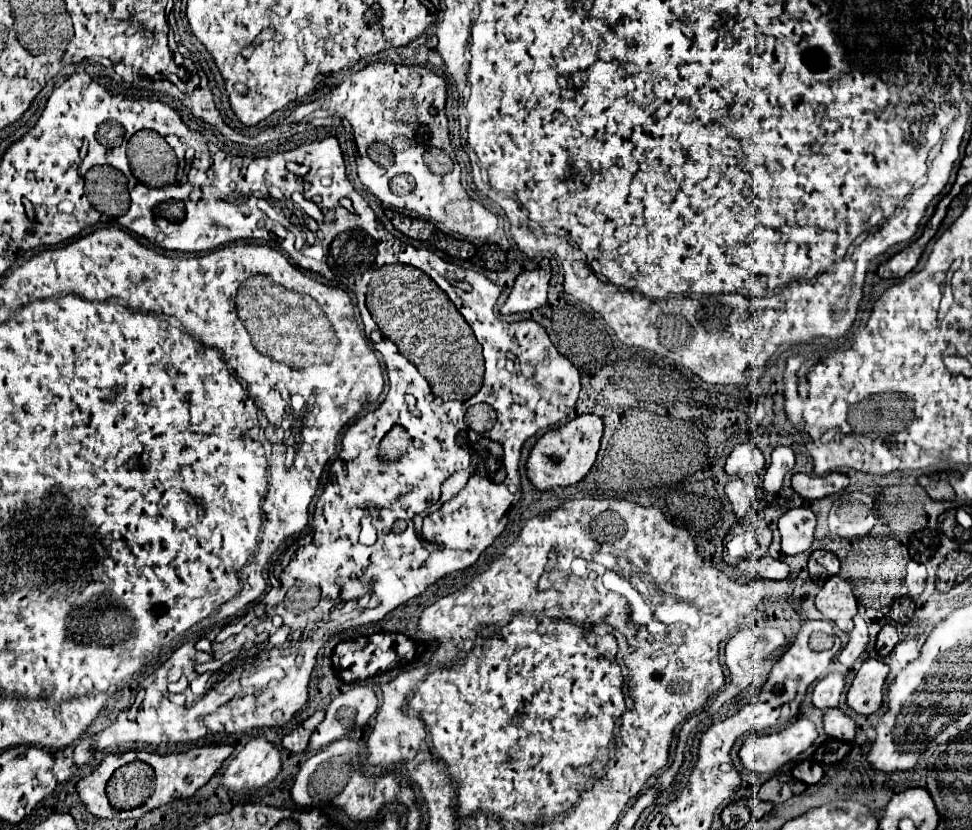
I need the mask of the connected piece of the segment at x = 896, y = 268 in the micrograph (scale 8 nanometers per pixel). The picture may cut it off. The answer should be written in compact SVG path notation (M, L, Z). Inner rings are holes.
M926 226L924 234L912 242L908 248L904 248L902 252L898 252L896 256L892 256L888 262L884 262L880 268L878 268L878 276L880 278L902 278L906 276L908 272L912 272L928 244L928 240L934 236L934 230L930 226Z

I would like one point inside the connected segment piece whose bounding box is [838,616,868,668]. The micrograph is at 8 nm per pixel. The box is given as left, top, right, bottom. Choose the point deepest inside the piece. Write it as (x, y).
(856, 645)

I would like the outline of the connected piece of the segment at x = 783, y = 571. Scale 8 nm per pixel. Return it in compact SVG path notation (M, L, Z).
M764 556L764 558L756 560L756 568L758 568L760 576L768 578L768 580L784 580L788 576L788 572L790 572L786 562L774 560L770 556Z

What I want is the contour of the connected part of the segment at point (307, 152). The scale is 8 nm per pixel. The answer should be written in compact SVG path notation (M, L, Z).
M330 136L330 138L324 138L324 140L318 140L318 142L312 142L312 144L304 144L304 146L300 146L298 150L294 150L294 162L298 162L298 164L306 164L306 166L310 166L310 172L308 172L308 182L316 182L316 184L322 184L320 188L316 188L316 190L320 190L320 192L316 192L316 196L338 196L338 200L342 197L346 197L347 191L346 184L351 184L346 178L346 170L344 170L344 160L342 160L342 150L340 150L340 144L338 144L338 140L334 138L334 136Z

